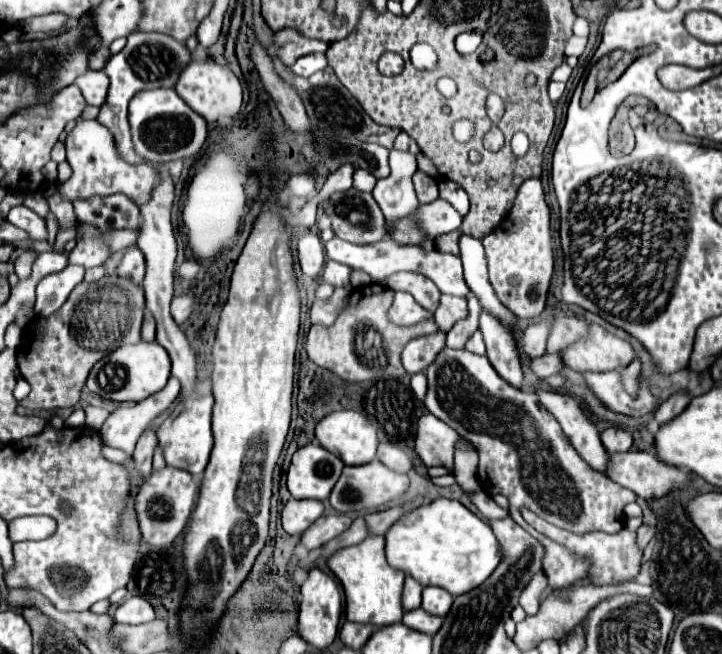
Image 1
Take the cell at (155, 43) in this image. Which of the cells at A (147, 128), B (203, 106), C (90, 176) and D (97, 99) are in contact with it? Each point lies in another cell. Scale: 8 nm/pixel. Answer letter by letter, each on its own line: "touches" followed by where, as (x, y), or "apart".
A: touches (128, 121)
B: touches (182, 71)
C: touches (116, 145)
D: touches (108, 87)

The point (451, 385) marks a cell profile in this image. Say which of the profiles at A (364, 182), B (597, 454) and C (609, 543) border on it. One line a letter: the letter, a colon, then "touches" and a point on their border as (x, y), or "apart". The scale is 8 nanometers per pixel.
A: apart
B: touches (565, 433)
C: touches (563, 529)

